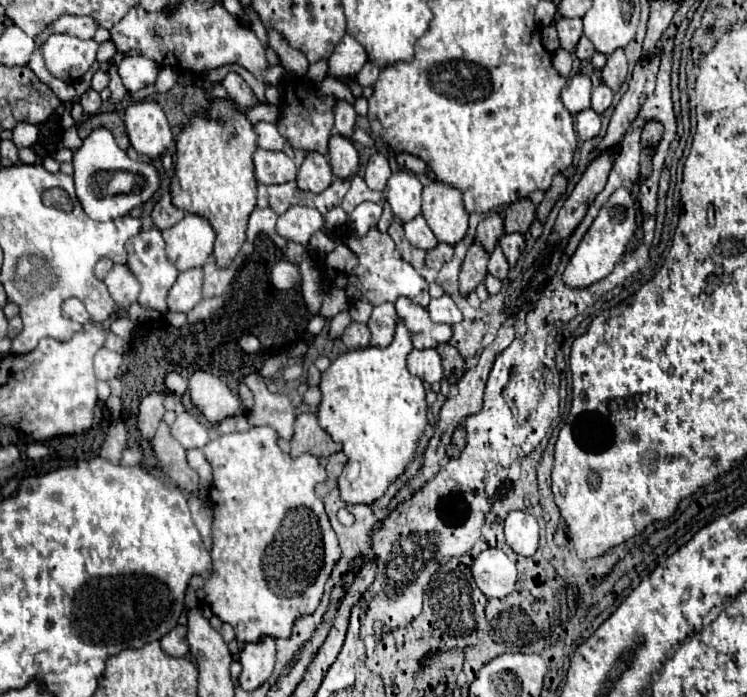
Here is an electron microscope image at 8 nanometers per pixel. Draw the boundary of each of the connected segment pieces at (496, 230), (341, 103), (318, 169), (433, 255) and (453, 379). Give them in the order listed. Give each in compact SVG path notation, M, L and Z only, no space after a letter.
M490 214L476 228L476 238L484 244L484 248L488 252L494 250L494 246L500 240L500 236L504 236L504 220L502 220L500 214Z
M336 100L334 104L334 132L340 136L350 138L356 122L356 112L354 106L348 104L346 100Z
M308 152L296 176L298 188L308 192L324 192L328 184L332 184L332 180L334 174L330 170L328 158L322 156L320 152Z
M440 242L436 248L432 248L428 254L426 254L426 266L432 268L432 270L440 270L444 262L448 262L454 254L454 248L449 244Z
M438 344L436 346L438 354L442 356L442 366L444 366L444 376L450 384L456 384L460 380L460 376L464 374L466 370L466 364L464 364L464 358L460 356L460 352L450 346L450 344Z

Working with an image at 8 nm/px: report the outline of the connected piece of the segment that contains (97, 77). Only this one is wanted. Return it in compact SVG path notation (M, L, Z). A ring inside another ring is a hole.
M98 70L98 72L92 76L92 88L94 88L96 92L102 92L102 90L108 86L108 82L110 82L110 74L104 72L104 70Z

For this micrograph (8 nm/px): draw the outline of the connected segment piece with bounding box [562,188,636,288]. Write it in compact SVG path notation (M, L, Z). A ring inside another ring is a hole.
M618 188L608 198L608 202L600 208L592 226L580 240L576 252L572 254L568 266L562 274L562 280L572 288L584 288L584 286L594 284L596 280L602 280L604 276L608 276L614 270L614 264L624 256L626 246L628 246L630 238L634 236L634 230L636 230L634 218L636 218L636 206L634 206L630 192L626 188Z

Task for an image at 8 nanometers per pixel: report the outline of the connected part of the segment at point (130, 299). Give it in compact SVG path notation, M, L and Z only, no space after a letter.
M116 264L110 274L104 278L104 284L110 292L110 296L114 298L118 308L128 310L140 292L140 284L138 280L128 272L128 268L124 268L124 264Z

